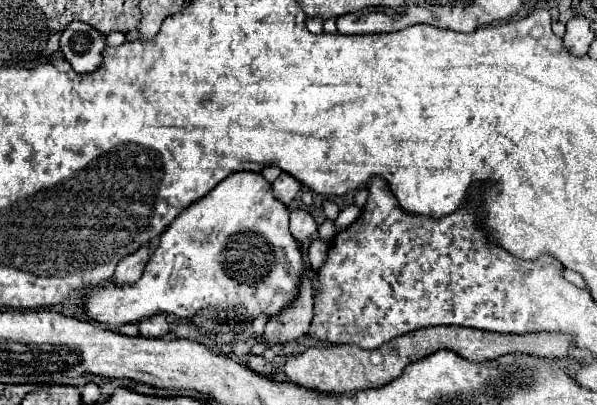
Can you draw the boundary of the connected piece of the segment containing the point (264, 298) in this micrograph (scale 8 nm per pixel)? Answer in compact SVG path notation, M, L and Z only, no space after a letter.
M234 173L170 223L138 283L126 287L108 283L106 287L98 287L88 293L84 309L90 319L108 327L136 323L158 313L172 313L180 319L190 319L208 307L218 311L234 309L238 317L246 319L244 323L258 315L274 317L298 299L300 273L304 269L304 251L290 235L288 221L288 207L272 195L272 185L262 177L262 173Z

